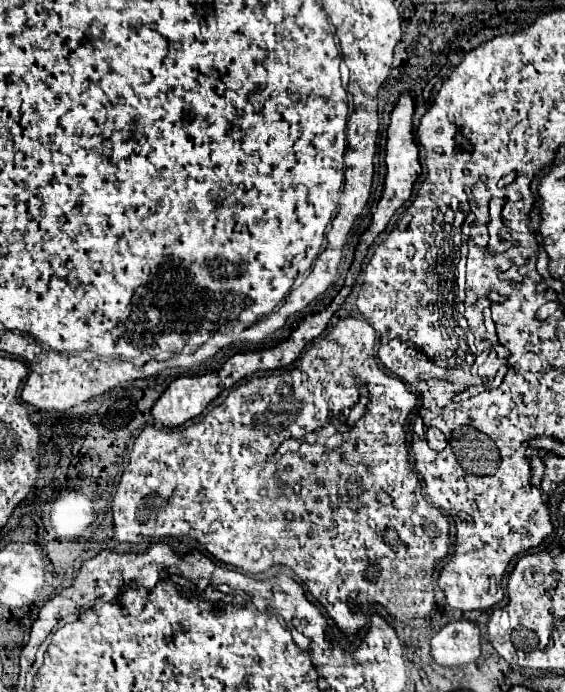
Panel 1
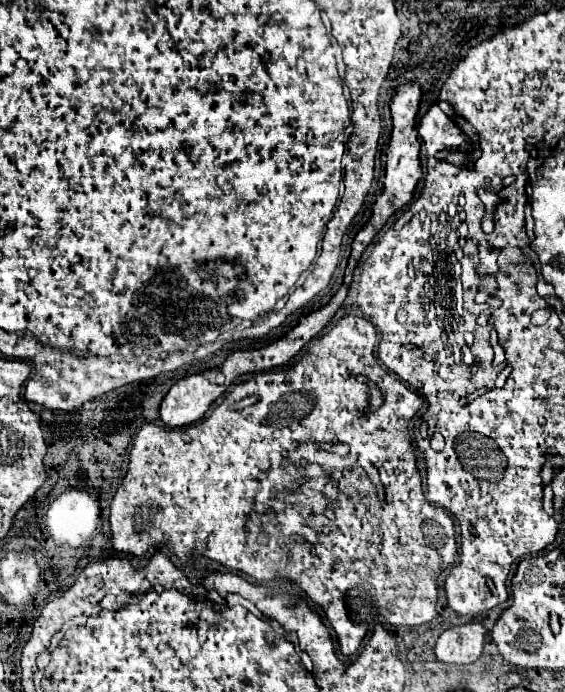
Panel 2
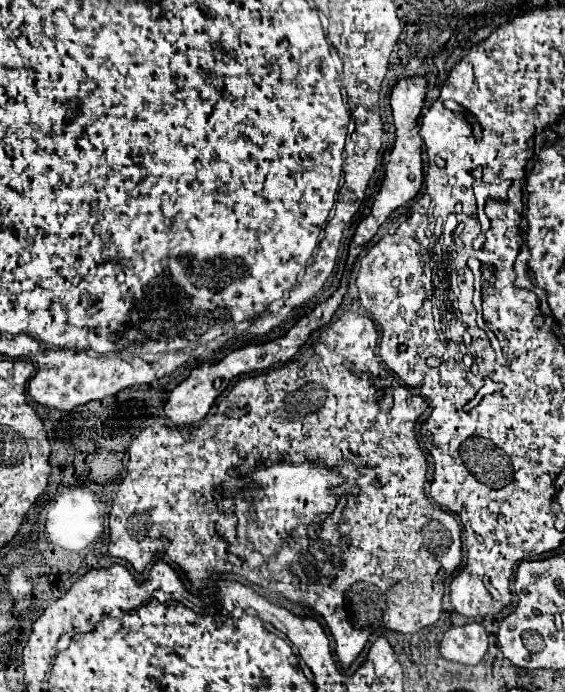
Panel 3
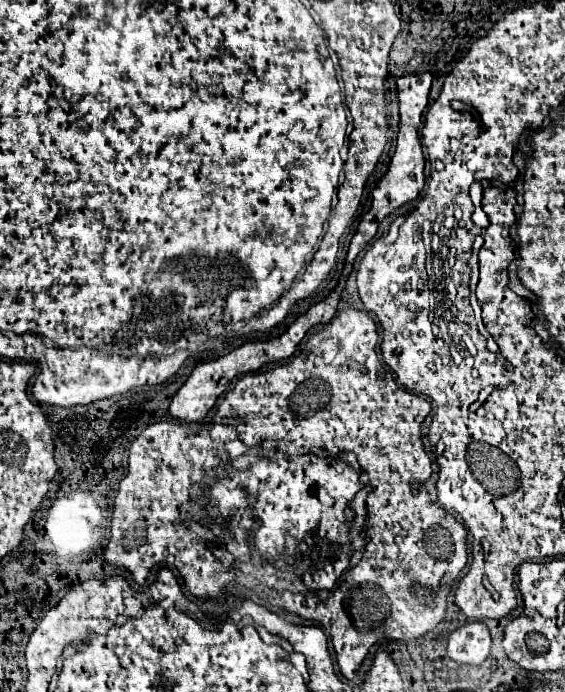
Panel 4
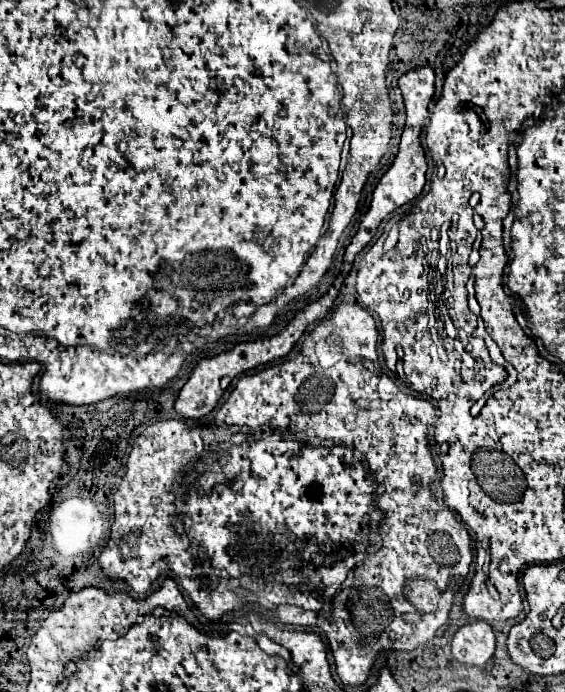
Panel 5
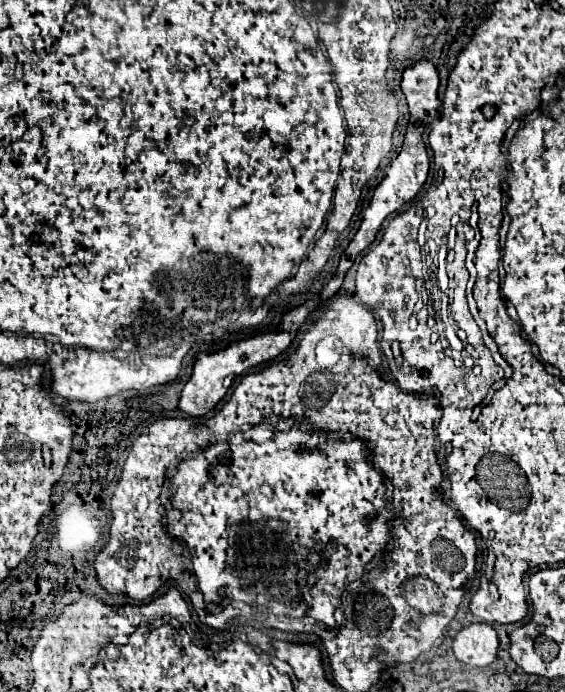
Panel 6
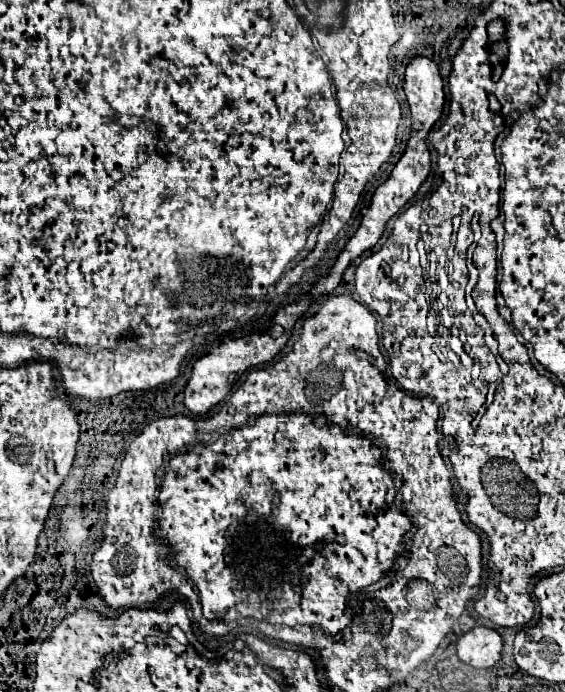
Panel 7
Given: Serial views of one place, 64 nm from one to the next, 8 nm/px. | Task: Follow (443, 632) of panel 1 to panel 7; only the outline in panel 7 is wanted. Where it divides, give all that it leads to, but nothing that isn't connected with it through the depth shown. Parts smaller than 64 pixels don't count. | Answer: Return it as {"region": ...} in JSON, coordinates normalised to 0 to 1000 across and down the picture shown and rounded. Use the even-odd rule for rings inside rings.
{"region":[[[839,905],[807,928],[811,951],[839,965],[867,965],[885,954],[888,922],[874,908]]]}

